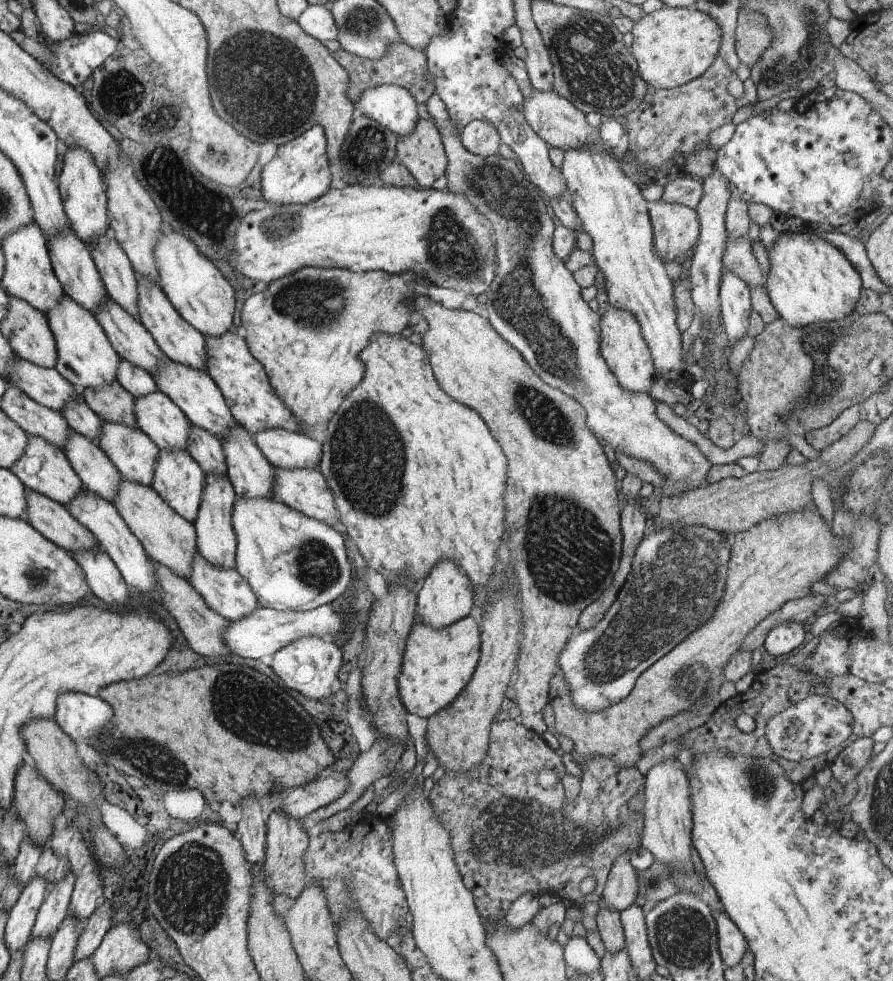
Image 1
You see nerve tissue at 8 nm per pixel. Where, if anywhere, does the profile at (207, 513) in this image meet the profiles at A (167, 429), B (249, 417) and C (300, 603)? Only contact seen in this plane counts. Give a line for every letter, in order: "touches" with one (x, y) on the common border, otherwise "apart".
A: apart
B: apart
C: touches (234, 532)

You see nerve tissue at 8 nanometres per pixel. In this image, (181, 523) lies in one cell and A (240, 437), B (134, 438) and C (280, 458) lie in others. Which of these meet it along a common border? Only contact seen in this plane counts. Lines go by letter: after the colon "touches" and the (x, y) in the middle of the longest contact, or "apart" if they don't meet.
A: apart
B: touches (135, 482)
C: apart

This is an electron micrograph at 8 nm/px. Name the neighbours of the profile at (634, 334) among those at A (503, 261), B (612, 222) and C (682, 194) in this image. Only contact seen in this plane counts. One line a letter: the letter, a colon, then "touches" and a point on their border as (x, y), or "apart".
A: touches (609, 366)
B: touches (641, 333)
C: apart

